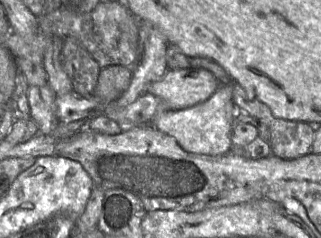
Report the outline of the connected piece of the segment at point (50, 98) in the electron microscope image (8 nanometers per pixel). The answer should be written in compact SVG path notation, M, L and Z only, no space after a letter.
M48 84L41 87L29 86L28 88L30 117L38 125L41 134L51 134L61 122L56 115L56 96Z

